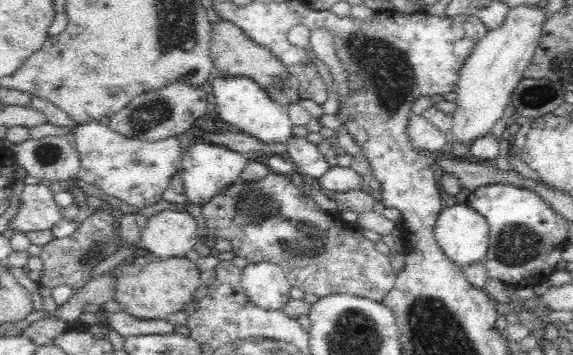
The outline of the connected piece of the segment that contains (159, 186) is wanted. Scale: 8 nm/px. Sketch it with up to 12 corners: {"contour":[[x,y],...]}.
{"contour":[[98,120],[76,128],[80,180],[122,203],[160,201],[185,149]]}

